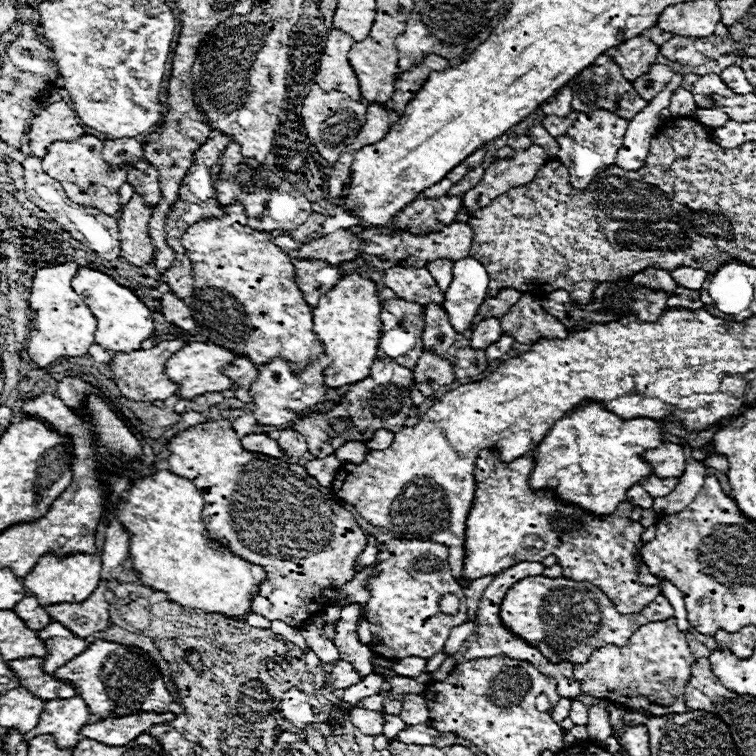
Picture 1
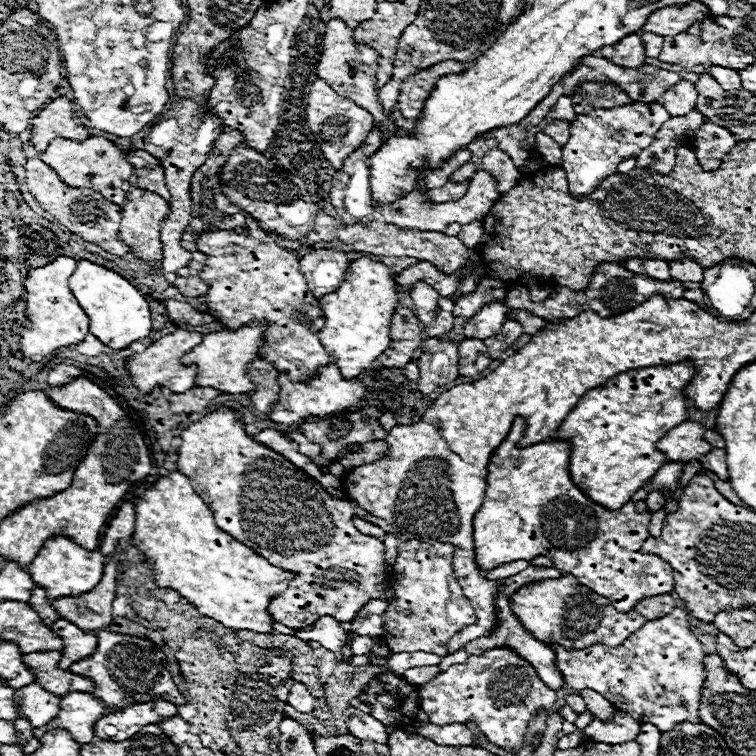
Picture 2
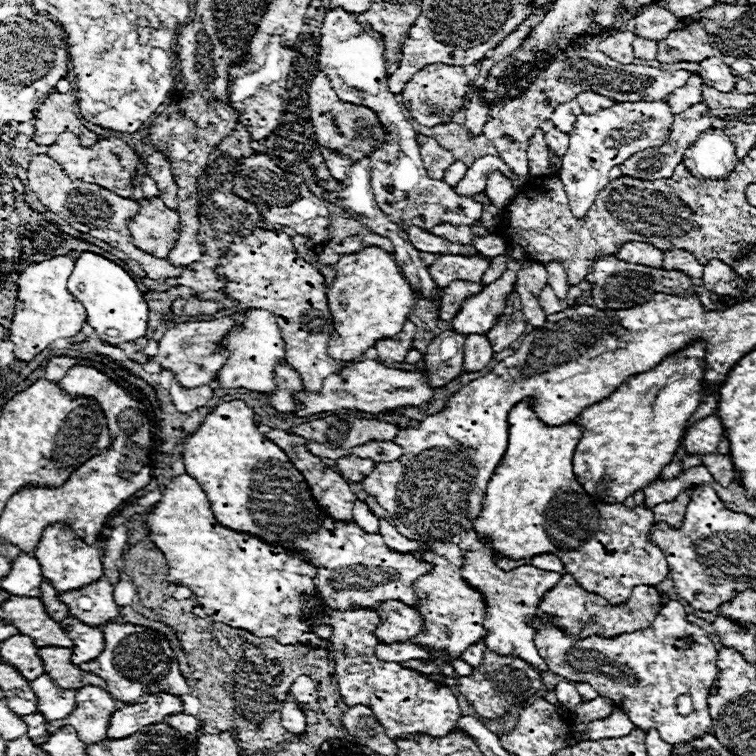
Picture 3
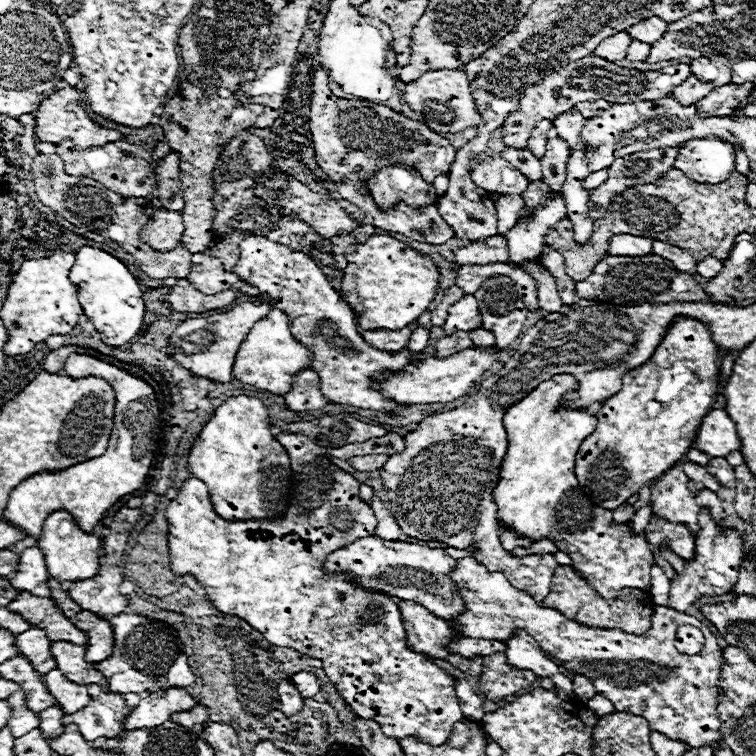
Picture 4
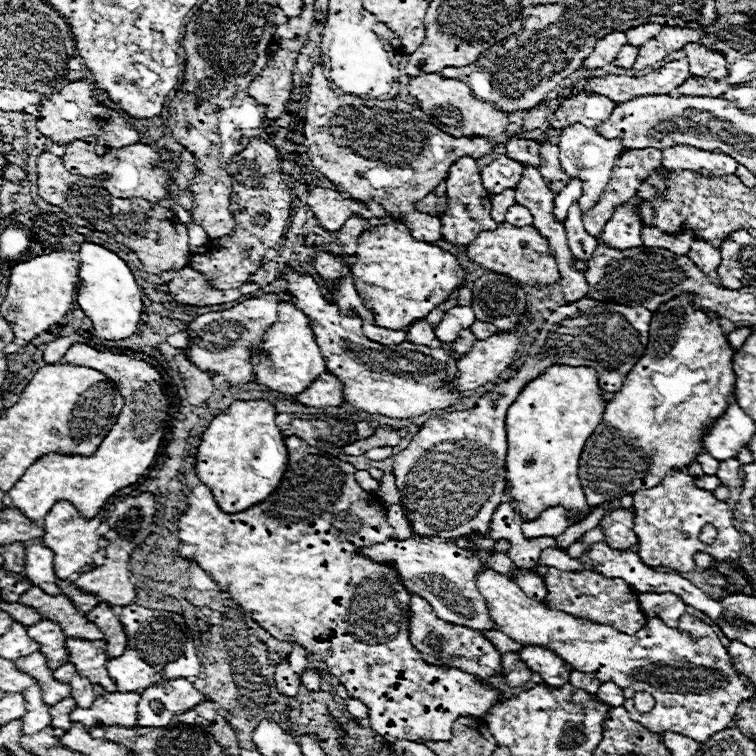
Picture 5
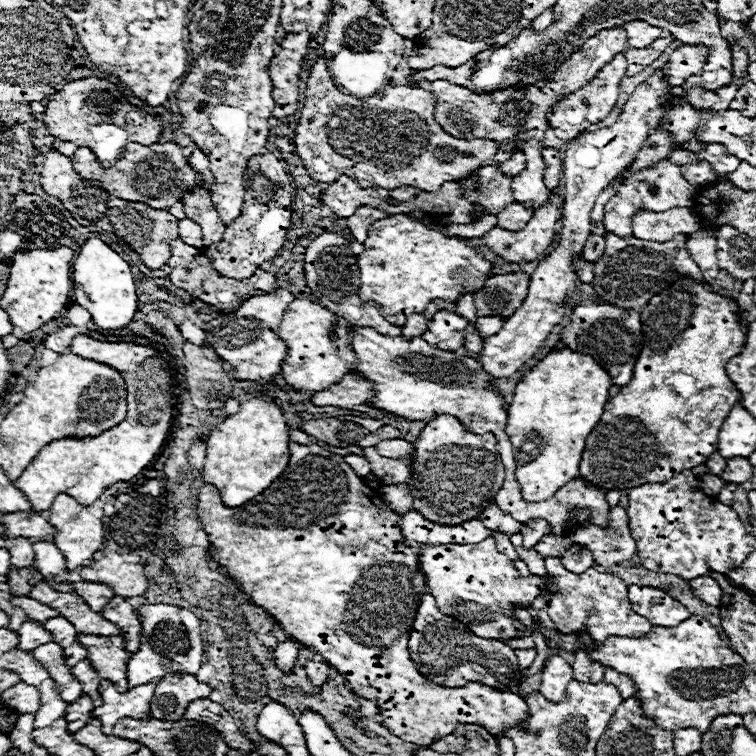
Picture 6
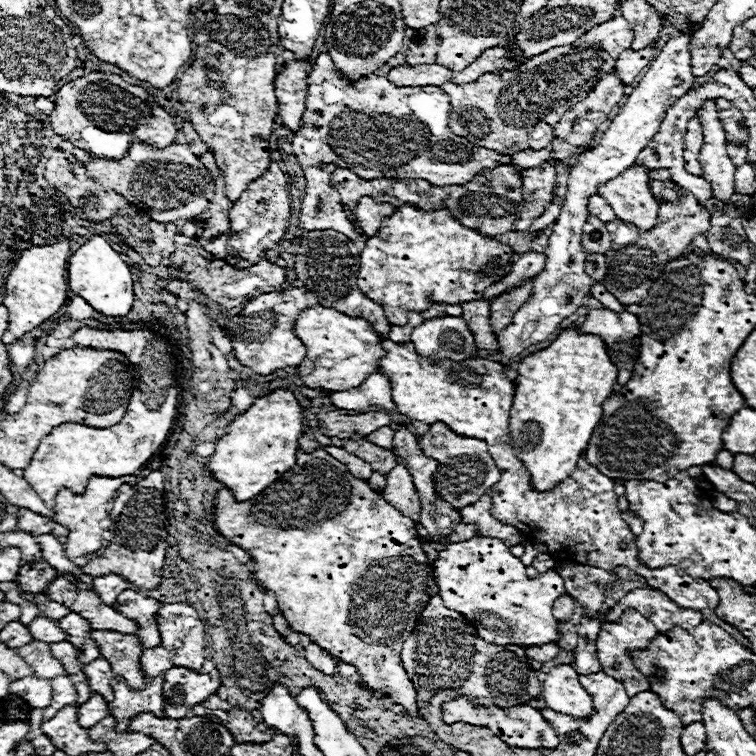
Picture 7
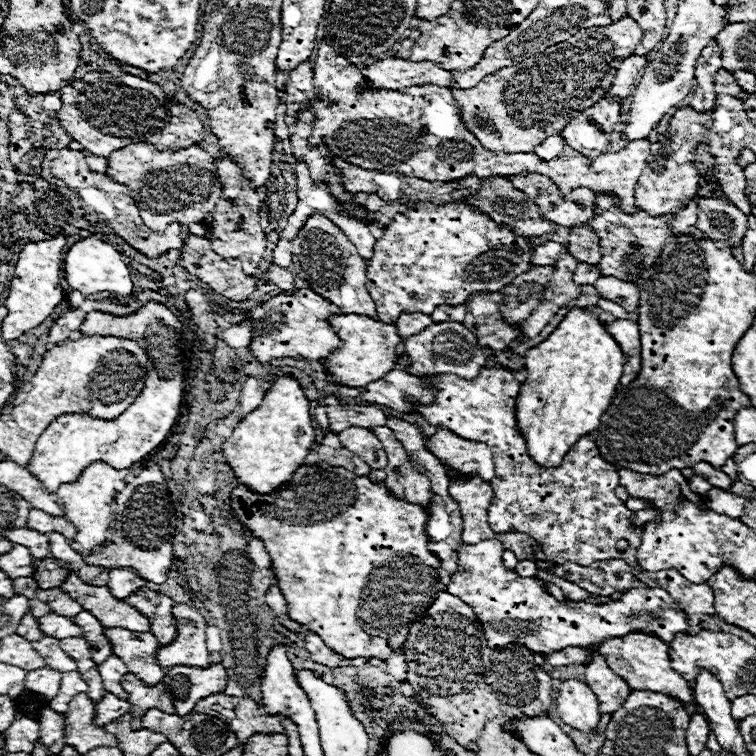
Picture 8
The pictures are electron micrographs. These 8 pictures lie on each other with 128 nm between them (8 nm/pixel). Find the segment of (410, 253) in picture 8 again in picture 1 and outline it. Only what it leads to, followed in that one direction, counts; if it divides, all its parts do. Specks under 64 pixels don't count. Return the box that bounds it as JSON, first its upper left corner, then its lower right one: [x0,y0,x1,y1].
[312,272,380,388]

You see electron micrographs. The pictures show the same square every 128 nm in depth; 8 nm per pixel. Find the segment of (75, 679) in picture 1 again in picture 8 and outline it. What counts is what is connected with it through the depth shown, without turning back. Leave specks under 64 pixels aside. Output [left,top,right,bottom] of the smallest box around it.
[156,604,210,668]

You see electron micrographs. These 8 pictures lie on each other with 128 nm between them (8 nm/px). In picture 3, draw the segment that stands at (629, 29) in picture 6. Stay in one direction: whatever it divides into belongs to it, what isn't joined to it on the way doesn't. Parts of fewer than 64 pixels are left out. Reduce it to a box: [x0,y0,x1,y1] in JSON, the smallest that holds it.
[630,6,678,42]

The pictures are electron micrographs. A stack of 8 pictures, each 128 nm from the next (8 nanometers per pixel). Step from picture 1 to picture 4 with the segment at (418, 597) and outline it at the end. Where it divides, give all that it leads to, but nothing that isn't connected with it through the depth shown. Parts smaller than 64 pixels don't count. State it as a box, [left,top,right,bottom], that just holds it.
[448,556,722,748]

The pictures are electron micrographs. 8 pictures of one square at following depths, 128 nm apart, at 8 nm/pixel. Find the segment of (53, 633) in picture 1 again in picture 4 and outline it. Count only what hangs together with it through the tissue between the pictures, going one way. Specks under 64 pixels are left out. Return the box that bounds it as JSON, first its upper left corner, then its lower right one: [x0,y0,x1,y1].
[72,612,112,662]

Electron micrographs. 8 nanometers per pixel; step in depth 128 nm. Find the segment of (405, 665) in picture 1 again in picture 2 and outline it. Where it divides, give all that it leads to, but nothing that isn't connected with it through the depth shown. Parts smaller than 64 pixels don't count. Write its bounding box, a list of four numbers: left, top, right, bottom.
[404,665,439,685]

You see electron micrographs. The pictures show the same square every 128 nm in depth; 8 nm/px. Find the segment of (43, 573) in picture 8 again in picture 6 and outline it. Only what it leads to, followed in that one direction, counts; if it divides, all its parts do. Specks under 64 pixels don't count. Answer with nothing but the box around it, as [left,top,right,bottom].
[8,568,44,596]

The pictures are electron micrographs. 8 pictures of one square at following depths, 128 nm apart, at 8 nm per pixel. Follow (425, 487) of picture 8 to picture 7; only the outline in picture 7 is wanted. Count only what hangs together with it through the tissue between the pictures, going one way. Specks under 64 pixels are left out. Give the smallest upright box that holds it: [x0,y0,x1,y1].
[366,426,422,520]

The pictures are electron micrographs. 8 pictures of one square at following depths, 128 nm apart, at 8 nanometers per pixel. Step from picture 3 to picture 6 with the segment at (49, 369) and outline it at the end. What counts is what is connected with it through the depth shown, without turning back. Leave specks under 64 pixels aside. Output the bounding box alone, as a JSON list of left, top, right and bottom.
[44,326,88,354]

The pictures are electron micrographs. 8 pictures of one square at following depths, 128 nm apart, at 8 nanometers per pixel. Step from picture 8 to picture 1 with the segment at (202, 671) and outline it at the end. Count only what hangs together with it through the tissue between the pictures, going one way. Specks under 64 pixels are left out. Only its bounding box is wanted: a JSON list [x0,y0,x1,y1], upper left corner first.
[80,712,174,746]

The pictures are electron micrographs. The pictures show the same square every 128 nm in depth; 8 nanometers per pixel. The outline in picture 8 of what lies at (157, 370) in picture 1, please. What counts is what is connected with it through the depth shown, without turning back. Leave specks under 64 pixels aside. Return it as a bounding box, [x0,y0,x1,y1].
[246,288,340,364]

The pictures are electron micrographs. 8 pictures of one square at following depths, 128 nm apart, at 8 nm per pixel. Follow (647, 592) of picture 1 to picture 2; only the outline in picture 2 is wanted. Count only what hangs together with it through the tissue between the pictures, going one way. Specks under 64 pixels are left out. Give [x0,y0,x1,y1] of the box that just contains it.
[474,416,672,612]

